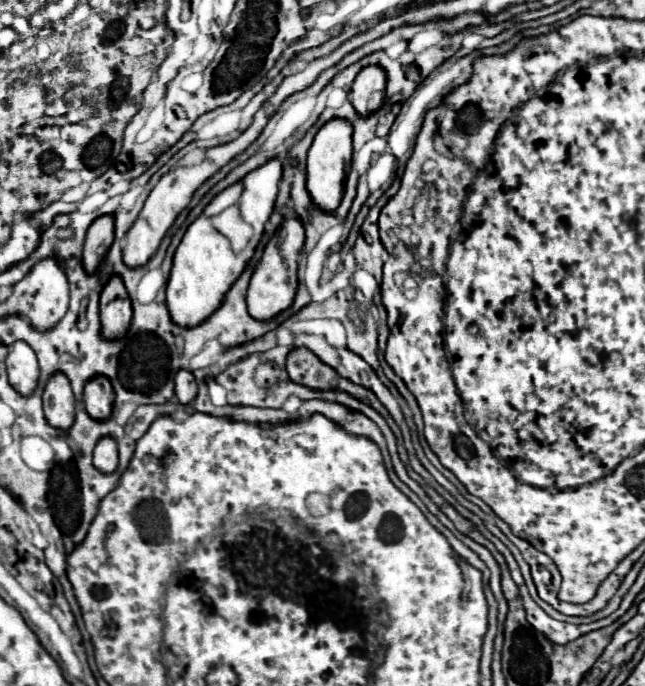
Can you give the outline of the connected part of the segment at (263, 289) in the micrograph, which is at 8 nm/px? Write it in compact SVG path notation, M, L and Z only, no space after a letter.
M286 218L280 228L274 232L270 242L264 248L264 254L260 258L258 268L254 270L248 286L248 312L256 320L268 320L276 316L278 312L286 310L294 302L298 278L296 278L296 268L298 268L298 254L304 246L304 224L302 220L296 218Z

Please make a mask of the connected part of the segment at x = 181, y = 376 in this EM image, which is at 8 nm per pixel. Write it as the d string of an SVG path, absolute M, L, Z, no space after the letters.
M178 370L176 372L176 400L182 404L190 404L196 398L196 380L190 370Z

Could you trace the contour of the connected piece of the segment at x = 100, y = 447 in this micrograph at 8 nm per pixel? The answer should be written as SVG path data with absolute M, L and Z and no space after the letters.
M112 436L98 440L94 448L94 466L102 468L102 472L114 472L114 468L118 466L118 446Z

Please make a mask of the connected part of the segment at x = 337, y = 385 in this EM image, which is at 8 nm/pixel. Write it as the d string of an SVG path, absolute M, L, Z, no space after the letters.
M292 348L288 352L288 362L286 362L286 370L290 374L290 380L304 384L308 388L318 388L318 390L346 390L352 396L356 396L358 400L370 404L372 408L376 408L386 420L388 424L394 424L390 412L380 404L380 400L376 398L376 394L364 386L358 386L354 382L350 382L348 378L342 378L332 366L324 364L314 352L310 352L308 348Z

